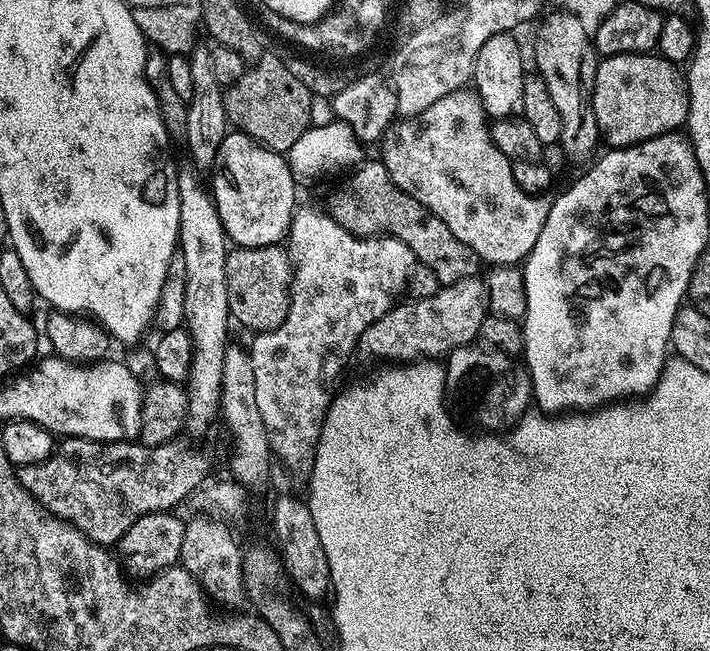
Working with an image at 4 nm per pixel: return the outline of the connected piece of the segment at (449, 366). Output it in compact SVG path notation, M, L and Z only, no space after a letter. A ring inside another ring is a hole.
M484 346L476 347L456 348L447 356L444 373L444 403L447 404L448 411L453 417L473 424L476 427L473 429L481 433L507 433L515 428L516 423L526 415L533 403L532 380L513 357L503 352L489 350Z

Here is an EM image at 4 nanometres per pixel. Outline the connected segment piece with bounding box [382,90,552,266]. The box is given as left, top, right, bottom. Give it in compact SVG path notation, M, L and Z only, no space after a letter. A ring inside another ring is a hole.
M461 90L454 94L448 94L446 98L440 98L438 102L434 102L434 106L426 106L426 110L422 110L422 114L409 116L393 123L382 137L383 144L382 162L393 182L402 190L406 190L406 194L410 194L410 198L418 198L418 202L422 202L422 206L426 206L426 210L430 210L438 218L442 218L442 222L446 222L446 226L450 226L454 238L458 238L458 242L466 242L466 246L470 246L470 250L474 250L474 254L478 254L485 265L516 266L528 259L530 250L534 250L534 242L538 242L538 234L542 234L542 226L546 226L546 218L552 209L552 200L544 194L532 196L529 192L521 190L518 182L514 182L512 161L506 154L502 154L502 150L498 150L498 146L494 146L484 107L480 105L480 97L476 95L475 91Z

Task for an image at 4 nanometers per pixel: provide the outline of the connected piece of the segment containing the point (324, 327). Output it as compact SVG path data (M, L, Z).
M297 207L292 214L292 225L286 233L286 251L292 266L292 283L288 293L288 313L278 327L272 328L269 332L259 333L255 337L256 341L250 344L250 355L254 366L254 395L258 402L258 414L262 414L262 422L268 431L268 445L272 448L272 455L279 463L281 460L290 471L308 474L311 473L312 463L316 460L316 447L320 441L320 428L324 425L324 415L328 412L329 404L332 403L333 393L328 392L328 387L339 378L340 371L347 366L352 352L354 356L360 343L360 335L366 330L366 326L378 322L378 318L382 318L382 314L389 312L394 303L392 295L400 287L403 289L409 283L409 276L412 275L414 269L414 257L410 246L406 246L406 242L402 242L398 238L383 234L357 234L343 228L334 219L331 211L324 209L323 212L320 208L300 207Z

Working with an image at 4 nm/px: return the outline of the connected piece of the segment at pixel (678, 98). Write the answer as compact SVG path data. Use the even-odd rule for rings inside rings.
M659 54L610 55L596 65L592 105L600 137L613 148L663 136L687 123L691 111L690 89L683 71Z

